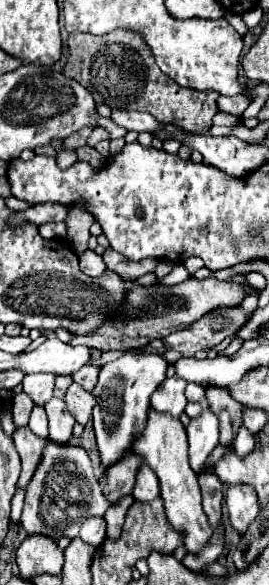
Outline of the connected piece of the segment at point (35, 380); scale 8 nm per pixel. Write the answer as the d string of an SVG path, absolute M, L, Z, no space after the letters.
M31 373L23 379L23 391L33 399L35 405L45 405L53 397L55 377L49 373Z

